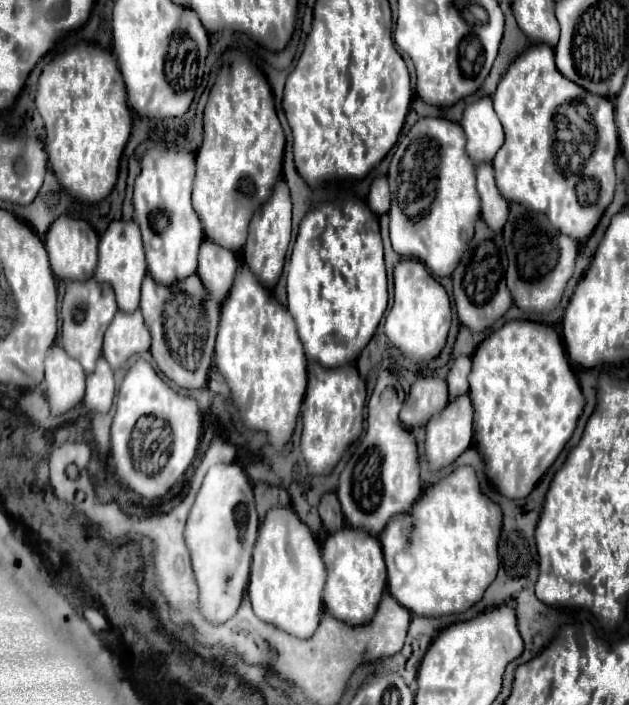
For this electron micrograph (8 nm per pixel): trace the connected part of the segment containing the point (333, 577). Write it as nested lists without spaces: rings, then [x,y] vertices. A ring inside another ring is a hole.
[[[341,529],[337,535],[327,537],[323,545],[323,561],[327,567],[327,583],[323,589],[325,611],[349,627],[369,623],[379,607],[387,583],[387,569],[379,539],[365,535],[365,531]]]

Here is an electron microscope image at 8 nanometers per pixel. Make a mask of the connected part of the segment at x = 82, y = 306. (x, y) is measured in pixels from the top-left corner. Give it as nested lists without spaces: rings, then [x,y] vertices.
[[[95,279],[67,283],[67,293],[63,297],[63,307],[61,307],[61,317],[63,317],[61,347],[67,351],[69,357],[77,359],[83,365],[87,375],[93,373],[95,361],[101,355],[103,333],[107,331],[115,313],[117,313],[117,303],[113,289],[109,285],[101,285]]]

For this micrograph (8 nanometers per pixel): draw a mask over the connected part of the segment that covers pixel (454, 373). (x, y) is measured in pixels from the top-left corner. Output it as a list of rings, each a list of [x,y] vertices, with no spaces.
[[[457,357],[449,375],[447,375],[449,401],[453,401],[459,395],[465,395],[469,391],[469,381],[467,381],[469,371],[471,371],[471,359],[469,357]]]

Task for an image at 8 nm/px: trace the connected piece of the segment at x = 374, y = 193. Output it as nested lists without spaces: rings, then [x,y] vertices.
[[[377,177],[371,185],[369,197],[367,197],[367,205],[375,215],[383,215],[389,211],[391,205],[391,197],[389,197],[389,185],[387,185],[387,177]]]

